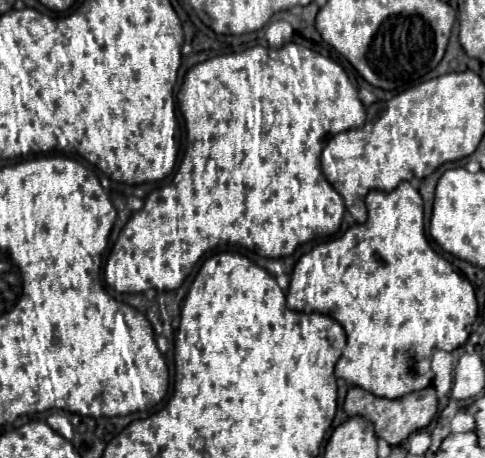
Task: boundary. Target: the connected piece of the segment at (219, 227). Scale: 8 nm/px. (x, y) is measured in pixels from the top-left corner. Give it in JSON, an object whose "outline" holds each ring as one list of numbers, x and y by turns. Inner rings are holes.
{"outline":[[286,44,282,48,262,48,262,46,254,46,248,48,240,54,226,54,226,56,216,56,210,58,202,64,196,64,194,68,188,70,184,84,180,88,180,92,176,95,176,101,180,106,180,111,184,120,186,120,186,128,188,128,188,150,184,160,181,160,178,172,174,174,172,182,164,188,154,190,146,202,144,208,140,212,136,212,130,222,122,228,118,242,114,244,108,260,106,260,106,270,104,270,104,278,106,284,112,286,118,292,146,292,150,288,158,290,158,292,166,292,166,290,176,290,180,288,180,284,184,282,184,278,192,272,192,268,196,266,196,262,214,248,222,248,222,246,242,246,250,250,250,242,252,242,252,250,258,256,264,258,286,258,290,254,294,254,294,250,300,244,306,244,314,238,322,238,322,236,332,236,340,230,340,222,344,216,344,200,342,196,332,188,332,184,328,184,328,180,324,178,322,170,320,170,320,152,324,150,324,144,346,130,352,128,362,128,364,120,366,120,366,108,362,106,362,102,358,100,358,90,351,83,348,75,344,72,344,68,340,64,336,64,334,60,304,48,300,44]]}

